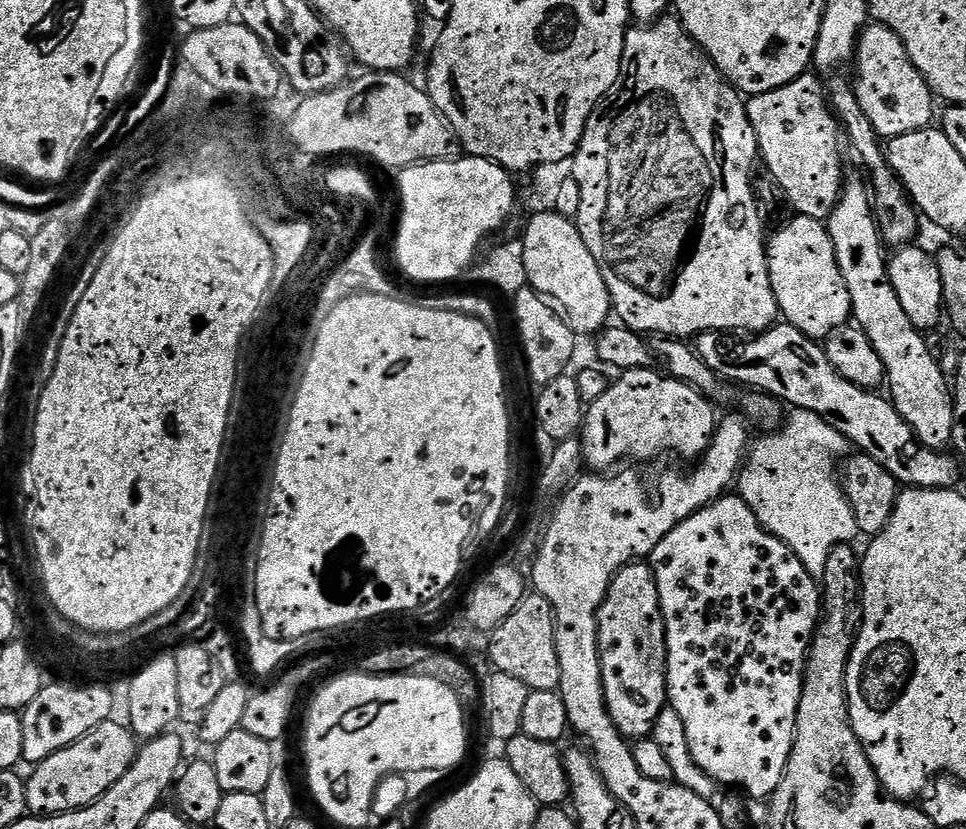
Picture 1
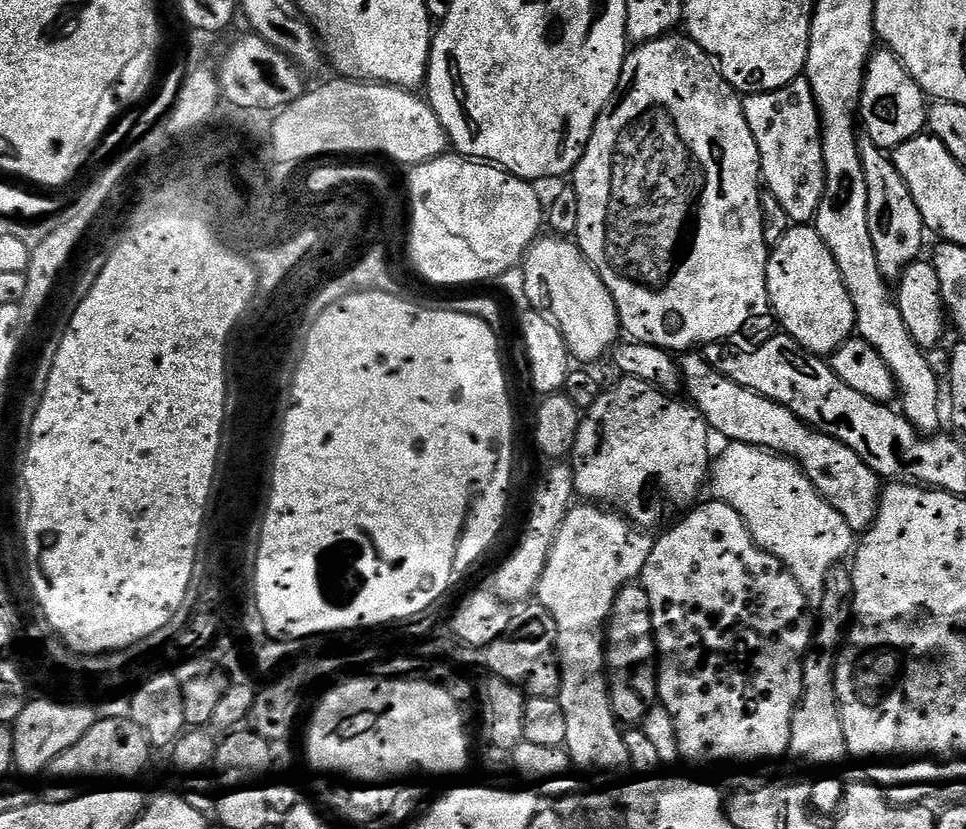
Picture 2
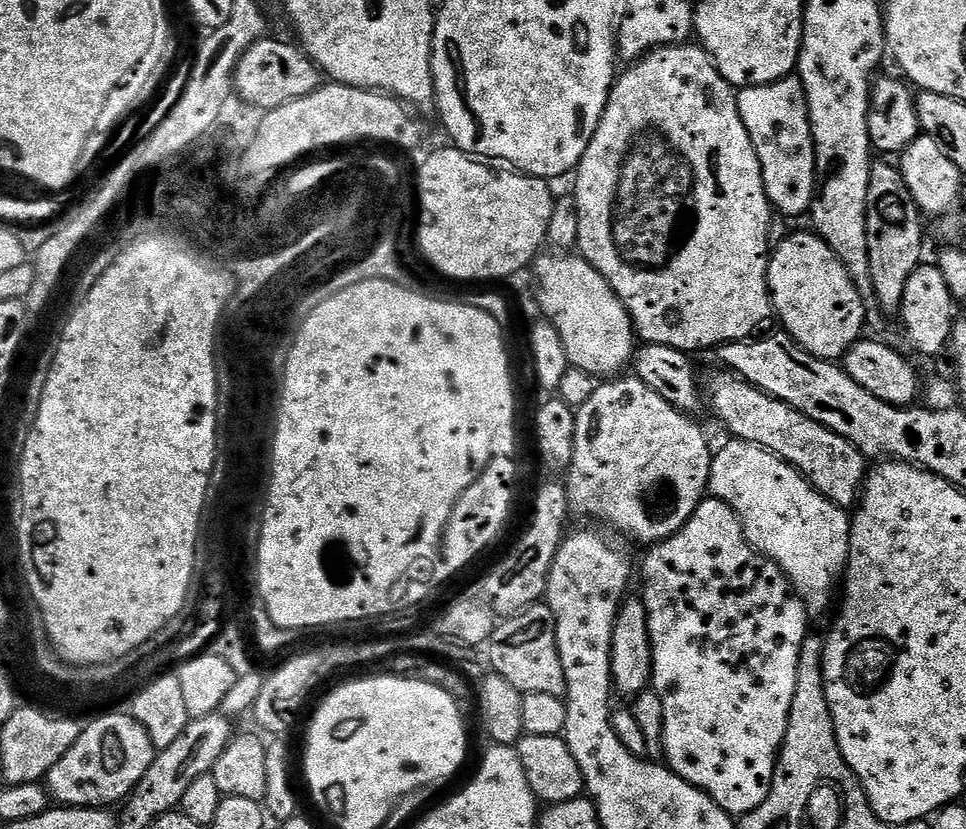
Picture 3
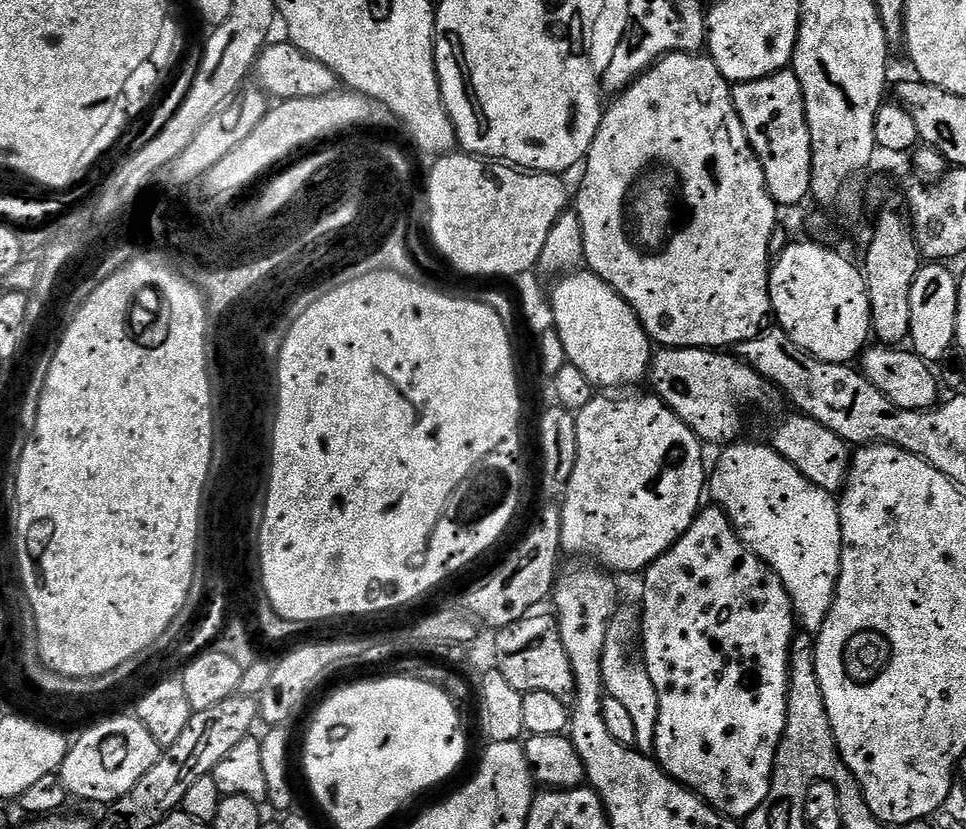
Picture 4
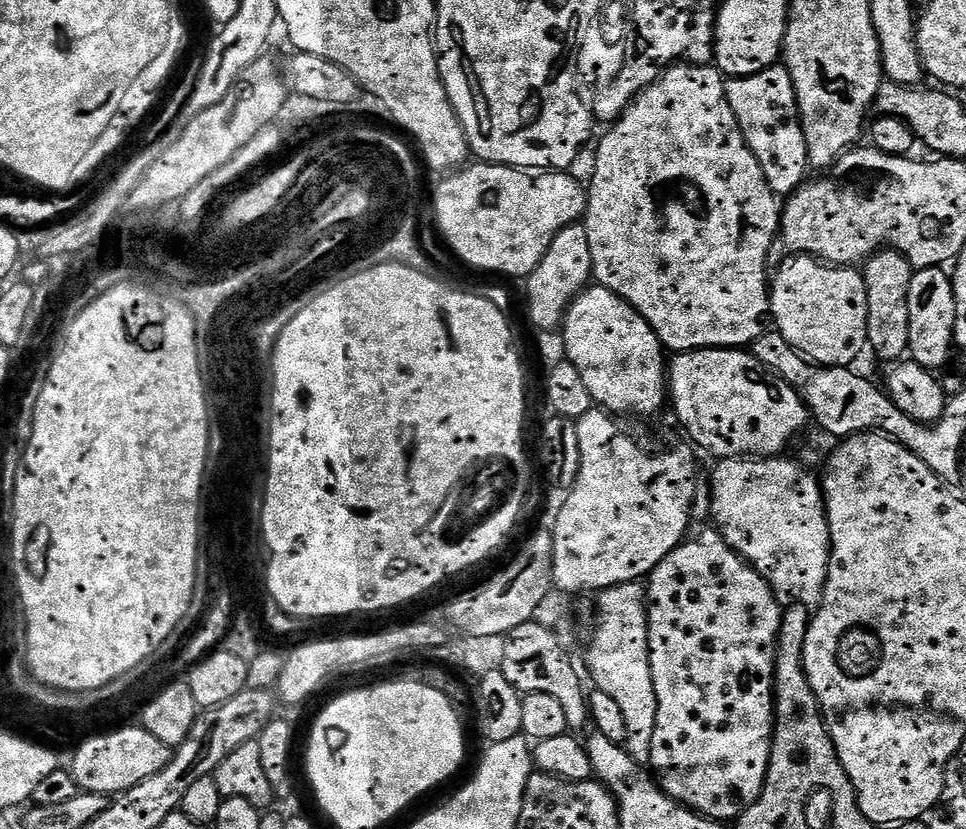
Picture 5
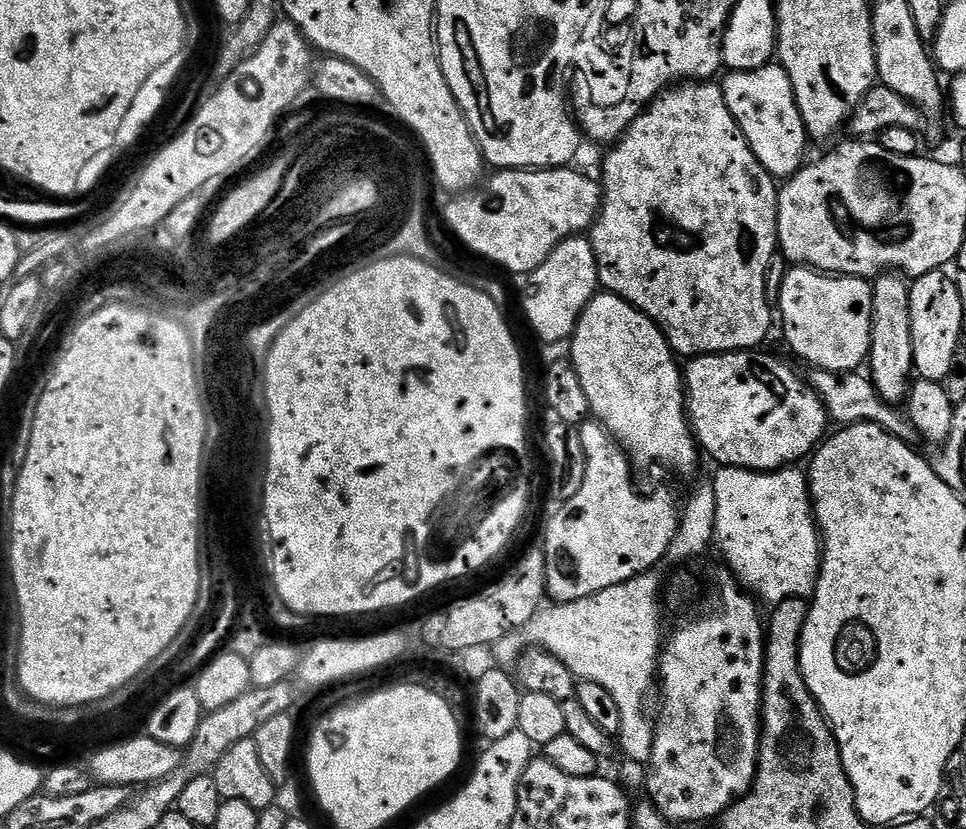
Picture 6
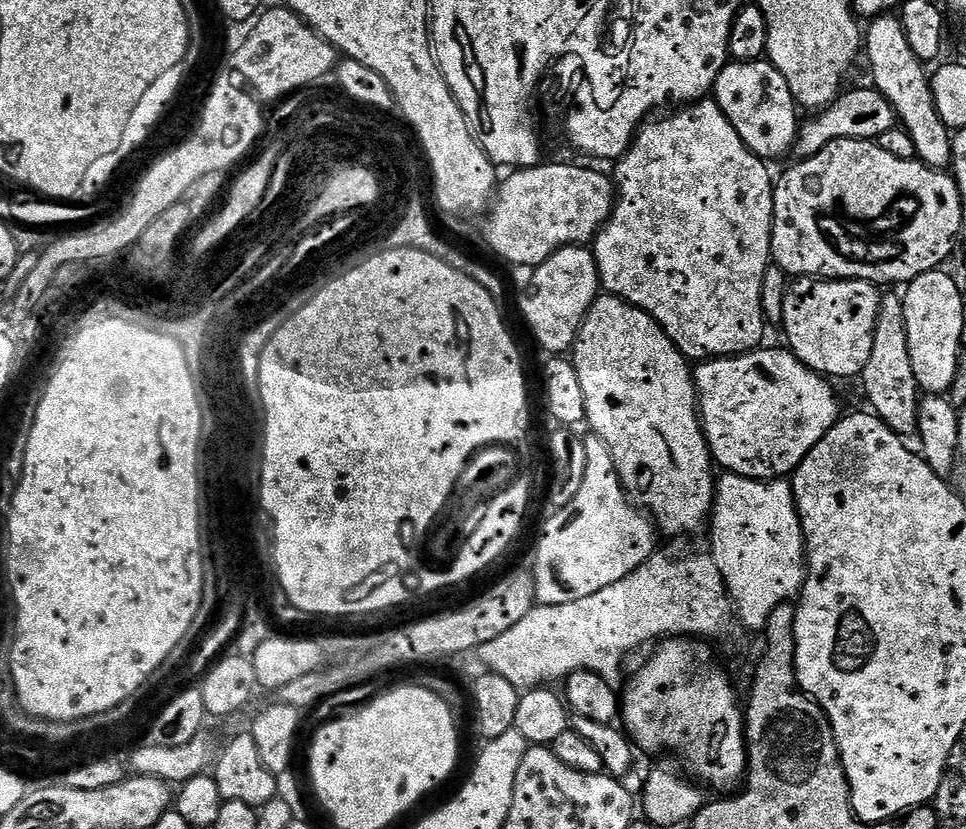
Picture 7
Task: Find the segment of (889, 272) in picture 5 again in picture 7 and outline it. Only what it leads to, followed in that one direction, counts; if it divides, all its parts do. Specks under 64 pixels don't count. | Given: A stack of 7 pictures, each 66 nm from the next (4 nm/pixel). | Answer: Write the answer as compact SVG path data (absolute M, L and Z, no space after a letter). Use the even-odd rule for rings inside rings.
M885 293L881 297L878 318L875 320L874 346L861 372L860 382L864 386L871 411L890 426L892 432L901 438L917 435L922 389L914 378L914 366L910 362L904 303L899 293Z

